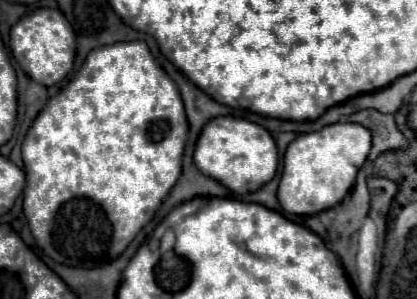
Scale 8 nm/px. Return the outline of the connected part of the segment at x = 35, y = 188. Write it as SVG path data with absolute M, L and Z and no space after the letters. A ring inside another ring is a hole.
M130 41L130 43L114 43L104 45L88 53L86 63L76 73L76 77L70 81L66 89L62 89L56 97L48 101L48 105L38 113L34 119L24 143L22 143L22 159L24 159L24 171L26 171L26 187L24 187L24 215L28 219L30 231L38 243L38 247L52 257L54 261L68 265L68 267L104 267L110 261L114 261L138 235L138 231L154 217L156 209L164 201L164 197L170 193L170 189L176 185L178 177L182 175L182 155L184 145L188 137L188 121L182 97L178 93L176 83L166 75L166 71L154 61L148 45L144 41Z

